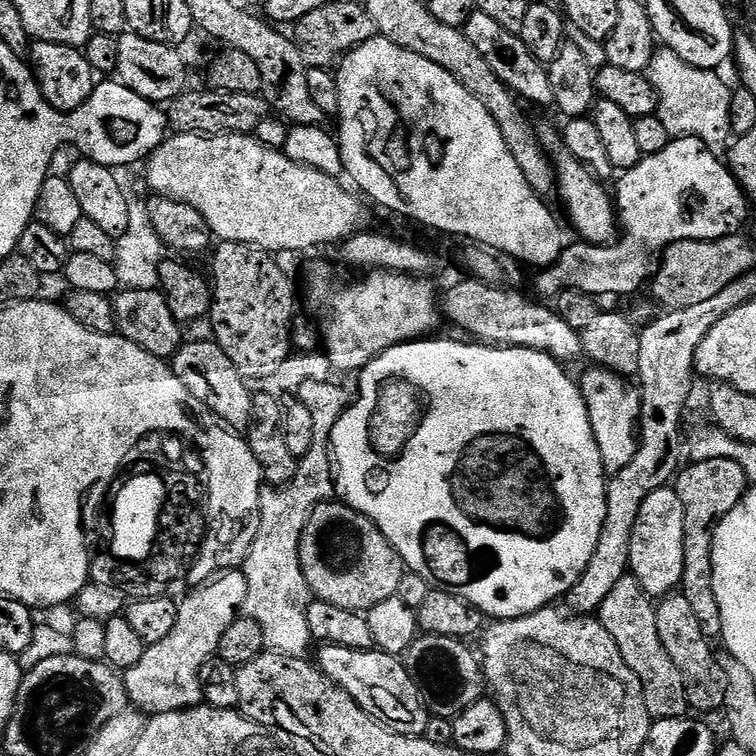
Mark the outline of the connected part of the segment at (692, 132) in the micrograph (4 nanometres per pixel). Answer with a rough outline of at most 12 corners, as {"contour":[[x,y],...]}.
{"contour":[[662,46],[645,76],[673,139],[732,136],[733,91]]}

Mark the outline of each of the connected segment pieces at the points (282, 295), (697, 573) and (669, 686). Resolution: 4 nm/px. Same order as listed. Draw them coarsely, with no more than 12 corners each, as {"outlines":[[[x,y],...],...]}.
{"outlines":[[[275,255],[211,256],[214,342],[245,380],[278,375],[296,288]],[[729,458],[681,467],[680,588],[702,634],[724,635],[714,594],[716,528],[750,483]],[[634,575],[602,602],[600,625],[642,682],[653,721],[689,715],[686,682]]]}

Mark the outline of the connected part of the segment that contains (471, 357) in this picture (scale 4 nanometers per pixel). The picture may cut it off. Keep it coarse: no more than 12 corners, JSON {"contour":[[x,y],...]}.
{"contour":[[411,340],[332,431],[336,496],[493,621],[582,578],[579,383]]}

